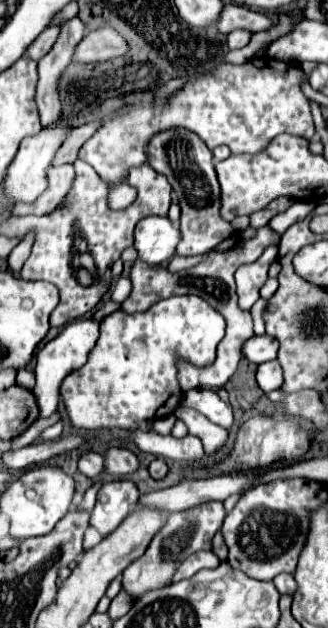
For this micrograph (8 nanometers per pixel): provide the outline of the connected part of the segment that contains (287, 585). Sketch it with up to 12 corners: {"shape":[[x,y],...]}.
{"shape":[[277,575],[273,579],[281,595],[297,591],[293,575]]}

